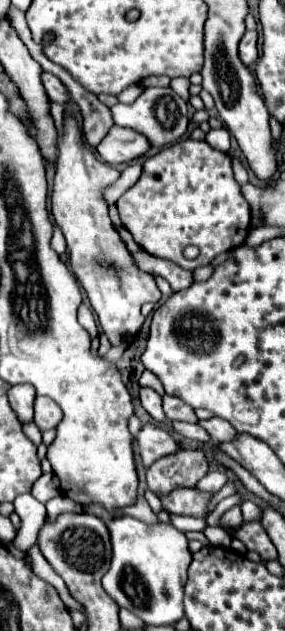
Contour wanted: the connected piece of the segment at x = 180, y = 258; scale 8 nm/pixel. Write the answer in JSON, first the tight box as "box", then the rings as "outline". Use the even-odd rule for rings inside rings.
{"box":[116,140,250,270],"outline":[[[180,140],[158,154],[150,156],[142,166],[140,180],[130,186],[116,202],[120,210],[122,224],[130,230],[134,240],[152,256],[166,258],[176,262],[186,270],[194,270],[196,266],[208,266],[216,256],[230,252],[244,244],[250,230],[250,206],[240,194],[240,186],[232,176],[232,158],[226,152],[212,148],[204,140]],[[194,244],[200,248],[200,256],[196,260],[186,260],[182,250]]]}

